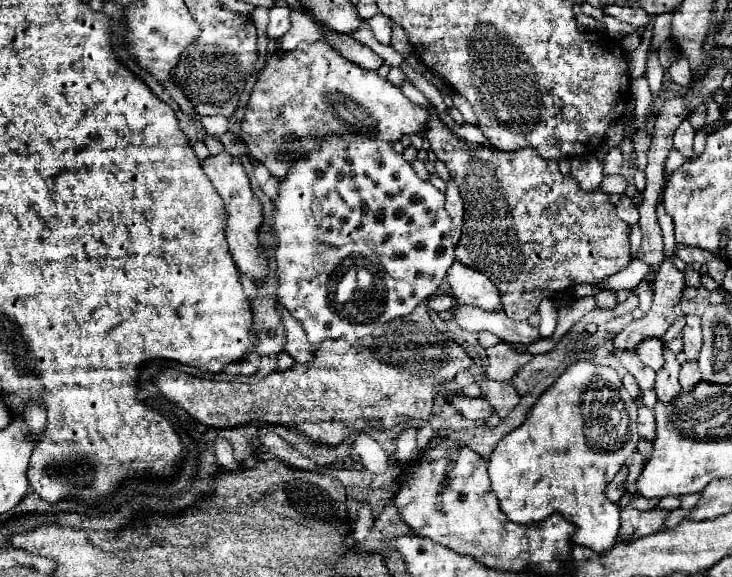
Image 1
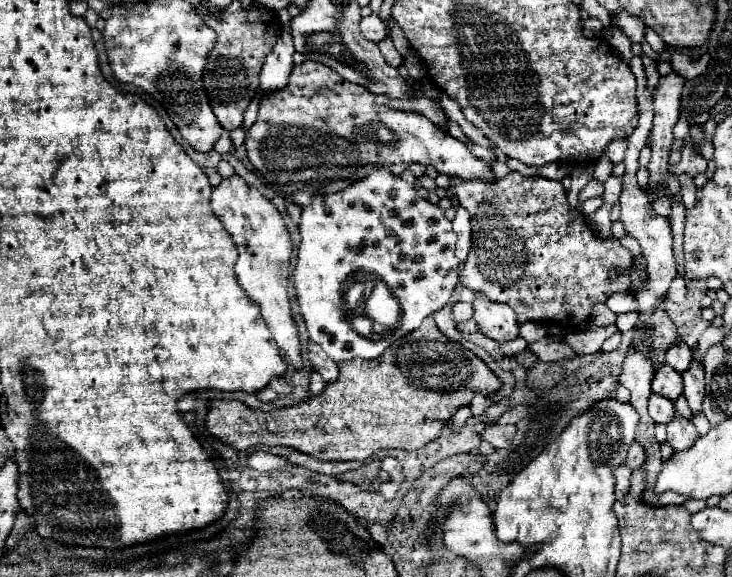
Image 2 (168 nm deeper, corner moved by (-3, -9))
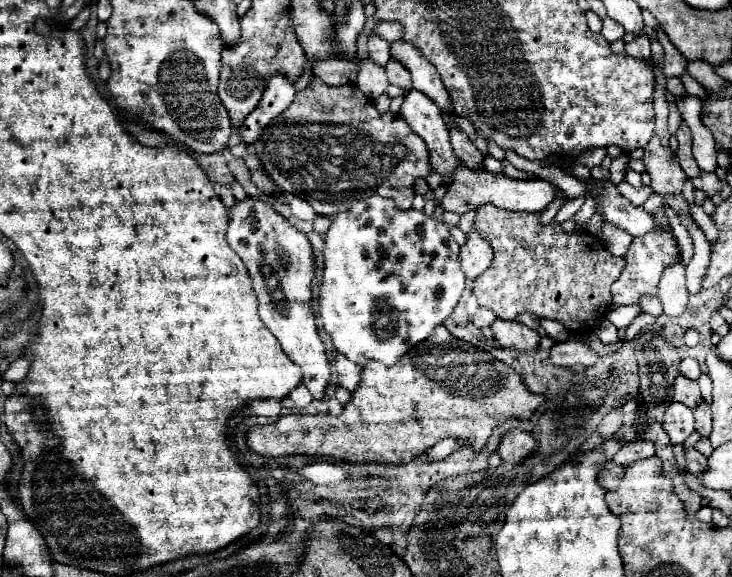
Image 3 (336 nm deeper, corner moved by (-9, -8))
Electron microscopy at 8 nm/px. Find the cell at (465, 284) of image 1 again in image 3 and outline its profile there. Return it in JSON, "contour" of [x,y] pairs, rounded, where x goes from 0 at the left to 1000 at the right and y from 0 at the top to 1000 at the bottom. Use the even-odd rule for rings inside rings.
{"contour":[[[678,555],[672,562],[672,572],[678,582],[678,593],[686,603],[699,603],[699,607],[708,607],[713,614],[735,607],[735,596],[738,596],[735,575],[716,565],[716,562],[697,558],[697,555]]]}

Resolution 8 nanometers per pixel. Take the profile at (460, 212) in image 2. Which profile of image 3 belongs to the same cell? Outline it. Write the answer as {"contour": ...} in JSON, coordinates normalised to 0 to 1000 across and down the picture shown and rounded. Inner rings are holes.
{"contour":[[[648,399],[628,430],[628,458],[639,485],[650,485],[672,458],[672,430],[656,412],[653,399]]]}

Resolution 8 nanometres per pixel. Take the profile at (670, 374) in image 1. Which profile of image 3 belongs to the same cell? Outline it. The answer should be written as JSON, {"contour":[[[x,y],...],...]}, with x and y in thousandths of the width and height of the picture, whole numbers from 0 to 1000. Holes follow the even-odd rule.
{"contour":[[[943,776],[937,780],[937,801],[940,801],[940,815],[948,821],[948,825],[956,825],[956,818],[967,815],[967,797],[962,787],[956,787],[954,780]]]}

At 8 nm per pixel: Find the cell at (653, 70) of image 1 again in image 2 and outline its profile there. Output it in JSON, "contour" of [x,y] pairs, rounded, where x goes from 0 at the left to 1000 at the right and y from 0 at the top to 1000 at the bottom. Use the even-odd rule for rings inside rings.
{"contour":[[[883,50],[883,71],[888,75],[888,81],[891,81],[891,85],[893,85],[899,95],[904,95],[904,92],[907,92],[910,78],[907,78],[904,64],[902,64],[896,54],[891,54],[891,50]]]}

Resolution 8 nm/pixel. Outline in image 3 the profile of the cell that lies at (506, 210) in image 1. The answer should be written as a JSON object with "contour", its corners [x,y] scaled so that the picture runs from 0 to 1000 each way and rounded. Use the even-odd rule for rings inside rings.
{"contour":[[[672,357],[650,367],[650,395],[656,395],[656,409],[672,426],[675,451],[669,464],[650,482],[648,510],[653,516],[653,527],[669,534],[680,551],[699,555],[713,541],[727,541],[735,551],[765,558],[779,575],[803,575],[817,565],[820,555],[831,544],[836,523],[833,496],[844,485],[852,464],[852,447],[836,444],[814,409],[803,402],[776,406],[762,385],[740,392],[738,374],[732,371],[686,367]]]}

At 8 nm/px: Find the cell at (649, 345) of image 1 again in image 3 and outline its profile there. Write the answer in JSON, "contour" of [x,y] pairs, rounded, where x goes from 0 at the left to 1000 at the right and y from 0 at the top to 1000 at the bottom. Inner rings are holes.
{"contour":[[[923,652],[923,662],[921,662],[921,693],[937,700],[940,707],[951,707],[959,697],[959,683],[956,683],[954,662],[940,659],[934,652]]]}

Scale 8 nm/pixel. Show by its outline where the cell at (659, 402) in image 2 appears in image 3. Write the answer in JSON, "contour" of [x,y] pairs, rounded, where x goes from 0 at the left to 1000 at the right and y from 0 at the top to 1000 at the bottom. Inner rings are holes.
{"contour":[[[913,700],[907,714],[907,745],[915,756],[918,769],[934,769],[937,759],[948,749],[948,721],[943,707],[934,707],[934,700]]]}

